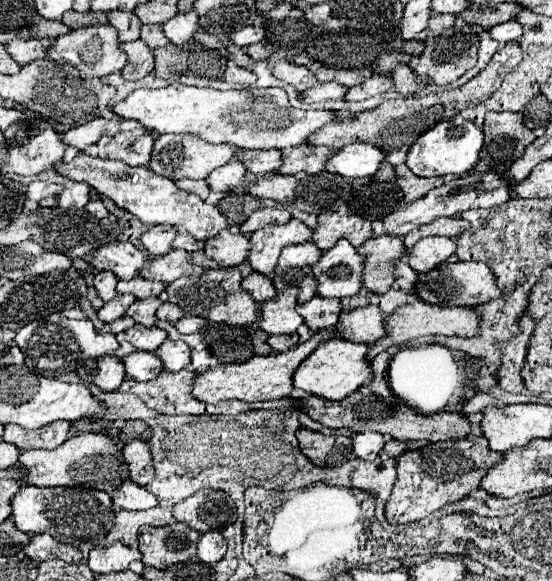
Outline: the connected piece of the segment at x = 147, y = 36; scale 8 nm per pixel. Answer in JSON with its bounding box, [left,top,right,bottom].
[140,24,170,50]

